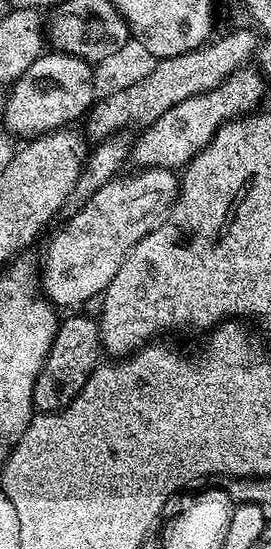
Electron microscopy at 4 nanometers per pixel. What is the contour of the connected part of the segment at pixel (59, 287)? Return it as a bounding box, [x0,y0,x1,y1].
[39,168,178,310]

